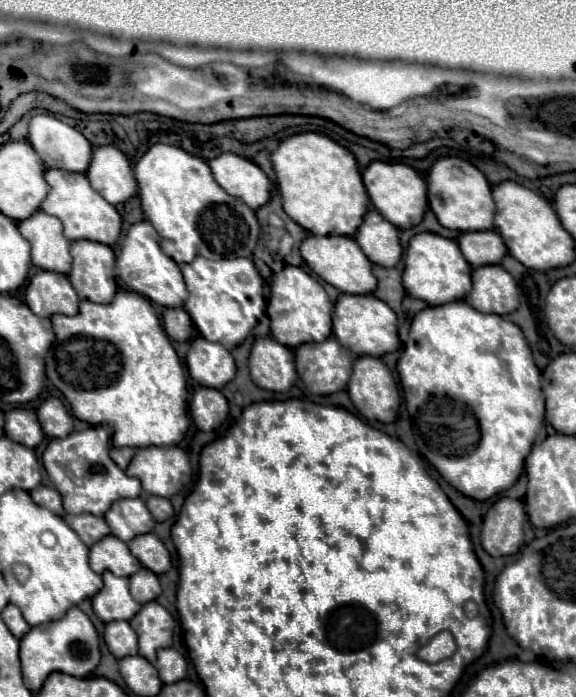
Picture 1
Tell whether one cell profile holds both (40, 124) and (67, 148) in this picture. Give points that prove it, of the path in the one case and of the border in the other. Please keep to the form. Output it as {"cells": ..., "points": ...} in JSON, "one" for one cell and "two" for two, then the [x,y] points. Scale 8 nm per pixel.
{"cells":"one","points":[[67,146]]}

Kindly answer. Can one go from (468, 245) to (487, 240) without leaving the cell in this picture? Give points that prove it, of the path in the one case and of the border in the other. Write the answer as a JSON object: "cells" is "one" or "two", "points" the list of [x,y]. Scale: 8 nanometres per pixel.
{"cells":"one","points":[[474,237]]}

